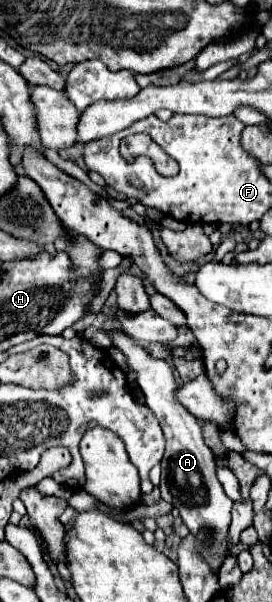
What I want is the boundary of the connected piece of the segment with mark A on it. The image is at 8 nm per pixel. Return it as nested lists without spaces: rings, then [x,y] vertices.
[[[113,319],[113,323],[105,323],[103,329],[113,331],[113,335],[111,335],[113,345],[119,347],[127,355],[129,369],[137,371],[137,375],[139,375],[137,381],[139,381],[139,387],[145,395],[145,403],[155,413],[155,417],[159,419],[159,425],[163,427],[167,447],[165,447],[163,459],[161,459],[161,469],[163,469],[161,483],[159,483],[161,499],[179,509],[181,519],[189,527],[191,533],[197,533],[199,527],[211,529],[211,539],[209,539],[207,549],[205,549],[205,559],[209,561],[211,567],[217,569],[227,555],[227,545],[229,545],[227,527],[231,521],[229,511],[231,511],[233,501],[225,495],[221,483],[215,477],[215,455],[203,441],[199,421],[189,411],[185,411],[183,405],[173,397],[177,383],[173,379],[173,371],[171,371],[167,361],[149,357],[149,353],[137,341],[133,341],[131,337],[127,337],[121,331],[121,325],[115,319]]]

